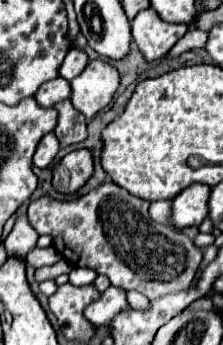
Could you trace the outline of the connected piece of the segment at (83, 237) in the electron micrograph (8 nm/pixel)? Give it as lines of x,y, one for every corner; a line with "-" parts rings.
110,180
72,202
42,196
30,202
28,220
38,234
54,238
54,248
72,266
92,268
96,274
108,276
112,286
138,290
148,300
188,290
202,262
202,250
186,234
152,222
148,202
126,194
126,190

